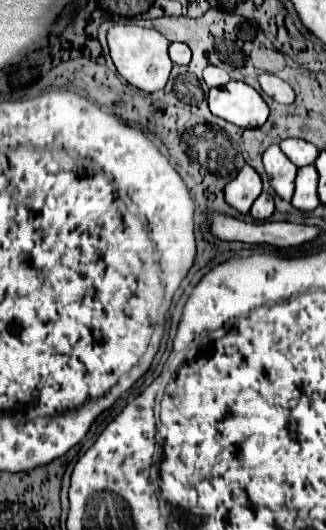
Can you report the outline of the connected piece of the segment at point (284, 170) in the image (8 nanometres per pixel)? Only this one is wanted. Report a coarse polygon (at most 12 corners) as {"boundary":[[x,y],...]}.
{"boundary":[[278,144],[264,152],[268,182],[292,200],[296,166]]}

